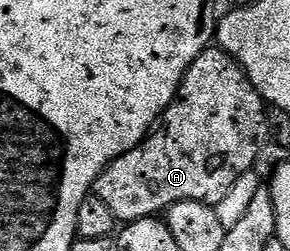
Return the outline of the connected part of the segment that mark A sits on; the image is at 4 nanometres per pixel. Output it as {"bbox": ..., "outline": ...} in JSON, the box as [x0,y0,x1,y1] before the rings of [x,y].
{"bbox":[93,45,269,224],"outline":[[[218,45],[202,51],[179,84],[175,99],[163,110],[157,126],[147,138],[141,140],[129,153],[117,157],[97,177],[93,194],[105,201],[113,217],[120,224],[136,223],[142,219],[162,216],[177,201],[201,201],[217,204],[241,173],[256,166],[263,142],[268,142],[267,113],[269,107],[251,84],[239,62]]]}

